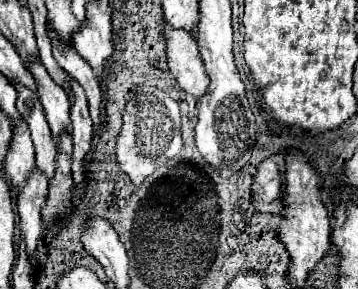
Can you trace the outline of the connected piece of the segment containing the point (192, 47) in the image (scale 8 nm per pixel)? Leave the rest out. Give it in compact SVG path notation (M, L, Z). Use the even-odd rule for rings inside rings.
M164 23L166 29L166 53L168 53L168 67L174 79L178 81L180 89L202 97L210 85L208 73L204 69L196 39L184 29L172 29Z

